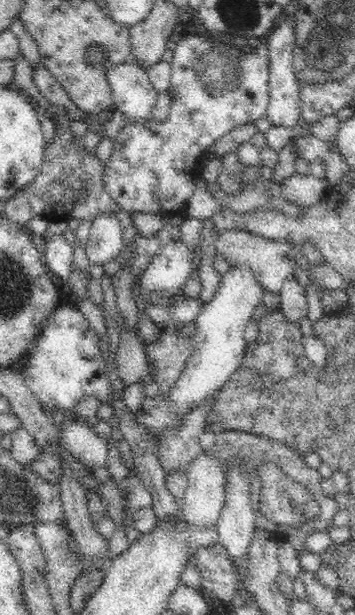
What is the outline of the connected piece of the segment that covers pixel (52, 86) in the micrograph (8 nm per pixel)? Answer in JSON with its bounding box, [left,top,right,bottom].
[33,67,85,122]

